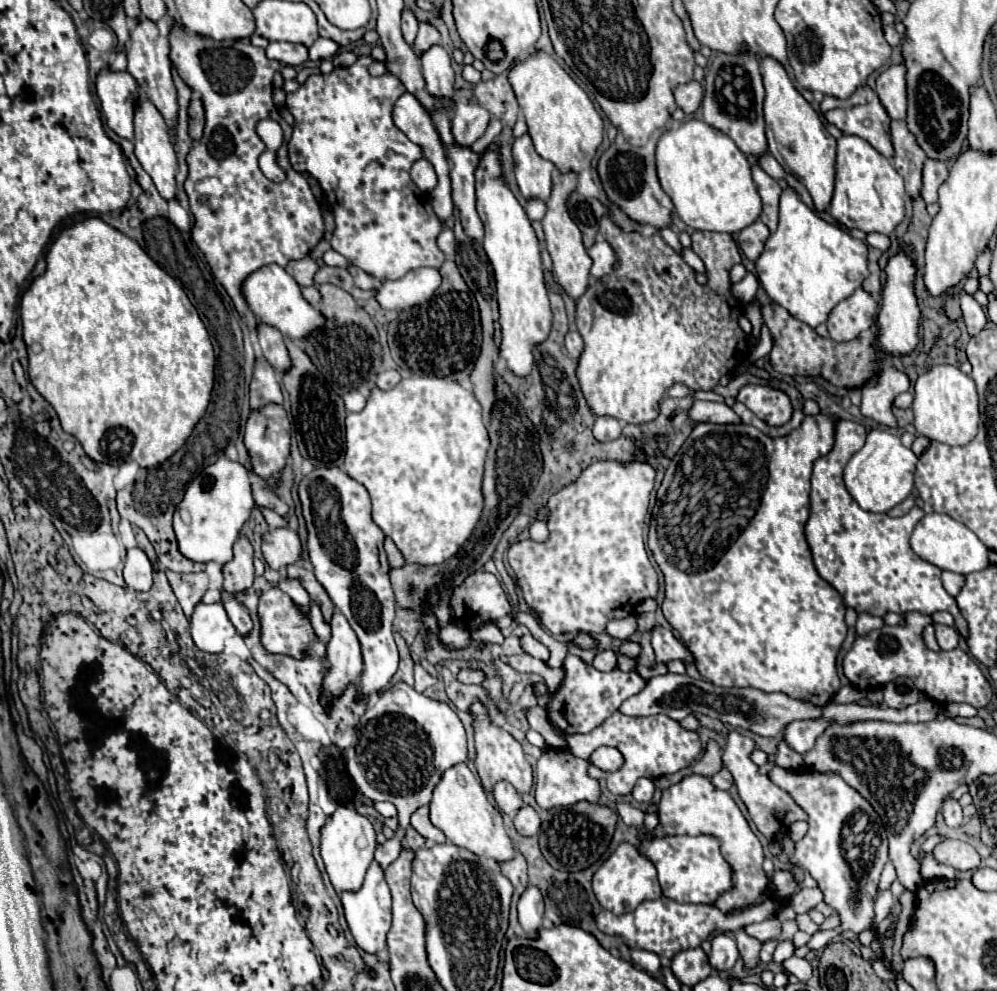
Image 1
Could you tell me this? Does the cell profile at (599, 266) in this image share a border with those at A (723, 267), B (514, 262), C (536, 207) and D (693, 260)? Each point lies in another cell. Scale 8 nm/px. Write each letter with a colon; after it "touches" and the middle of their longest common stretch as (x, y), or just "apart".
A: touches (615, 254)
B: apart
C: apart
D: apart

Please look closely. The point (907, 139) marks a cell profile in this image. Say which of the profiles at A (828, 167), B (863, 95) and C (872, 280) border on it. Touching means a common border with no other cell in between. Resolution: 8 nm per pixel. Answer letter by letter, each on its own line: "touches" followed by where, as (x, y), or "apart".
A: apart
B: touches (890, 140)
C: apart

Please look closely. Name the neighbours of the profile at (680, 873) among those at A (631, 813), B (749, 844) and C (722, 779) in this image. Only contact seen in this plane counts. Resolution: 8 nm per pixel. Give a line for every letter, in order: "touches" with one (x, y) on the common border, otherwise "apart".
A: touches (643, 821)
B: touches (701, 835)
C: apart

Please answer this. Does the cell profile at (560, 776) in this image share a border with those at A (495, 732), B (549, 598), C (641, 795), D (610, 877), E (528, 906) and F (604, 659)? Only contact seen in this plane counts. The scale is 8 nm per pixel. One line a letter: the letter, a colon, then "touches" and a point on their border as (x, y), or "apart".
A: touches (534, 777)
B: apart
C: apart
D: apart
E: apart
F: apart

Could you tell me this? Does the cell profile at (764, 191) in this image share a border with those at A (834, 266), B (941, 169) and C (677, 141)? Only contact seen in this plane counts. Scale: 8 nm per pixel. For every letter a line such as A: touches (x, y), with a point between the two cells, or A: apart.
A: touches (777, 213)
B: apart
C: touches (757, 192)

